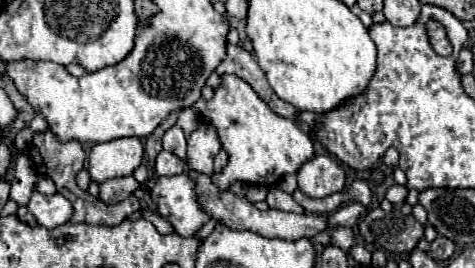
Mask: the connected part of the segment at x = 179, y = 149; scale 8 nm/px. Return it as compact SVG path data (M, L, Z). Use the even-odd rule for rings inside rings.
M175 125L163 135L163 149L175 153L181 161L187 161L187 139L185 139L185 133L181 131L181 127Z

